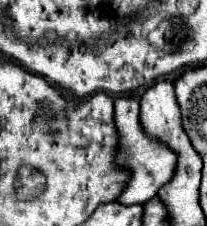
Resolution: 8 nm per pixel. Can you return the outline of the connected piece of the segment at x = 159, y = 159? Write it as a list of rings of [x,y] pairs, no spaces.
[[[116,98],[114,100],[114,120],[116,128],[120,132],[120,162],[126,164],[132,170],[132,180],[118,198],[122,204],[146,204],[152,200],[158,190],[174,178],[178,154],[170,148],[166,148],[164,142],[154,140],[154,136],[148,136],[140,124],[140,104],[136,98]]]

